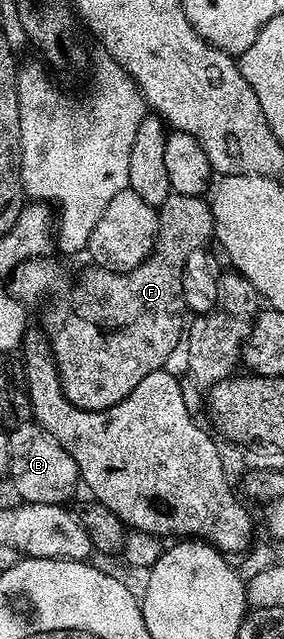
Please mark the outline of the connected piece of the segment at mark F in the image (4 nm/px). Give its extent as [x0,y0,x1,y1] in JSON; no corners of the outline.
[42,192,216,410]

